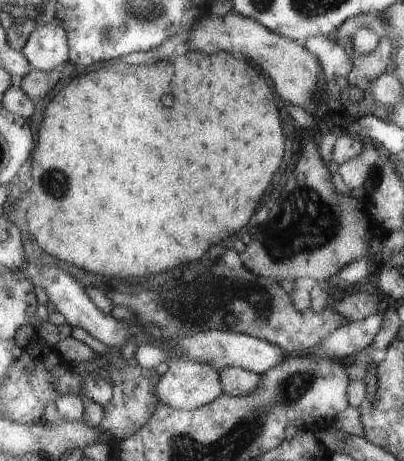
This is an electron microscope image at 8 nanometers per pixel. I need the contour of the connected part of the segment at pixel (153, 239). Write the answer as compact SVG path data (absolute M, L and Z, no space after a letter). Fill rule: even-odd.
M185 51L181 55L171 57L169 61L161 61L155 65L127 65L127 63L115 63L107 61L99 71L79 75L75 77L65 89L61 89L55 99L45 109L45 119L39 127L37 137L37 149L33 153L33 187L31 187L31 205L27 213L29 231L37 237L39 247L59 257L65 263L77 265L85 271L91 271L95 275L107 275L107 277L147 277L159 271L169 271L179 265L189 265L201 259L213 245L221 243L223 239L239 233L247 227L251 217L255 215L269 183L273 181L275 173L281 167L285 155L285 131L283 121L279 115L279 107L275 103L275 93L271 91L269 81L247 61L233 57L231 53L217 53L217 55L205 55L201 51ZM165 95L173 95L175 103L171 107L165 107L161 101ZM183 217L187 221L187 233L183 233L183 243L191 247L165 247L169 243L167 231L175 227L175 219Z

